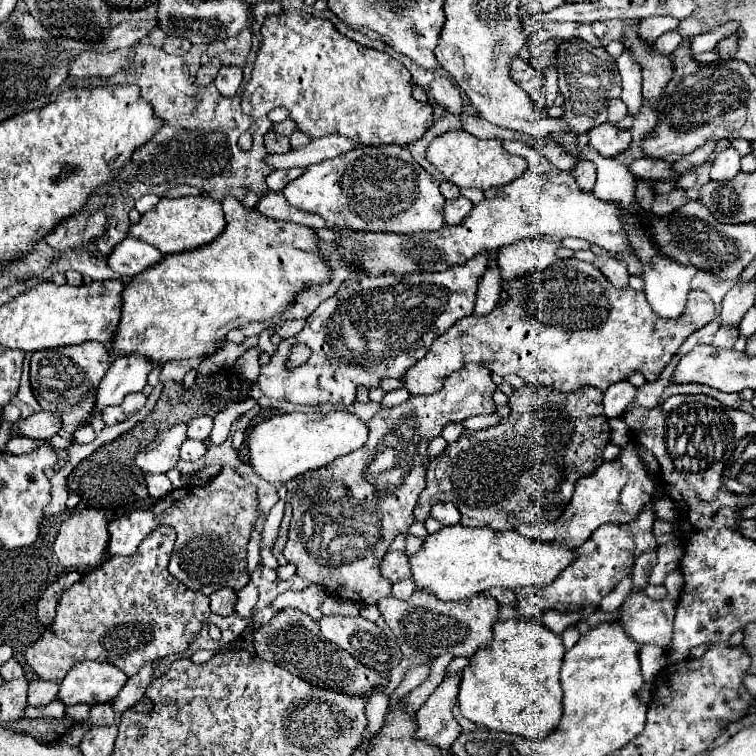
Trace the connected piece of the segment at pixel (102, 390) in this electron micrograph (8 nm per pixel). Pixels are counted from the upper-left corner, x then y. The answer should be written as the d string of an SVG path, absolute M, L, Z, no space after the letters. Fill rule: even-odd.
M118 356L114 364L110 364L98 386L96 410L92 416L98 416L110 404L122 404L124 396L130 392L142 392L148 374L154 368L162 368L154 360L146 360L146 356Z

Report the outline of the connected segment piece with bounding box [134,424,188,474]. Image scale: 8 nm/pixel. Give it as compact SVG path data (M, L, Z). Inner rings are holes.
M176 424L174 428L158 434L146 446L146 450L134 458L136 466L144 474L164 474L170 468L174 468L180 458L178 456L180 446L186 440L186 428L188 428L188 424Z

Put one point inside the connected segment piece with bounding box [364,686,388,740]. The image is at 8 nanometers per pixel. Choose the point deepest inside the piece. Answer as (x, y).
(377, 707)

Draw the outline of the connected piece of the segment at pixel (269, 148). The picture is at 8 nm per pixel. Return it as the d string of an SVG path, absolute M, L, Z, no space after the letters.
M274 132L266 134L266 152L274 154L274 152L288 152L288 150L290 150L290 142L286 136L280 136Z

